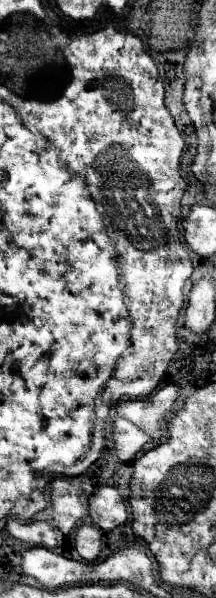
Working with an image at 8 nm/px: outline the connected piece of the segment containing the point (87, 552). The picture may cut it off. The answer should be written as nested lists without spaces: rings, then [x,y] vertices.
[[[80,525],[76,531],[76,551],[84,561],[94,561],[102,551],[102,531],[94,525]]]

